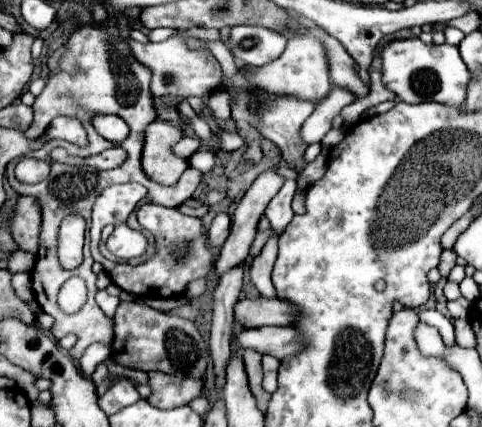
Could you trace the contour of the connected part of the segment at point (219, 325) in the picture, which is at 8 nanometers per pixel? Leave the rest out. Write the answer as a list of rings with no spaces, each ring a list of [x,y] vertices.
[[[235,267],[219,279],[213,293],[213,325],[211,325],[211,359],[217,375],[217,389],[225,383],[225,365],[231,355],[233,339],[233,307],[239,301],[243,287],[243,267]]]

